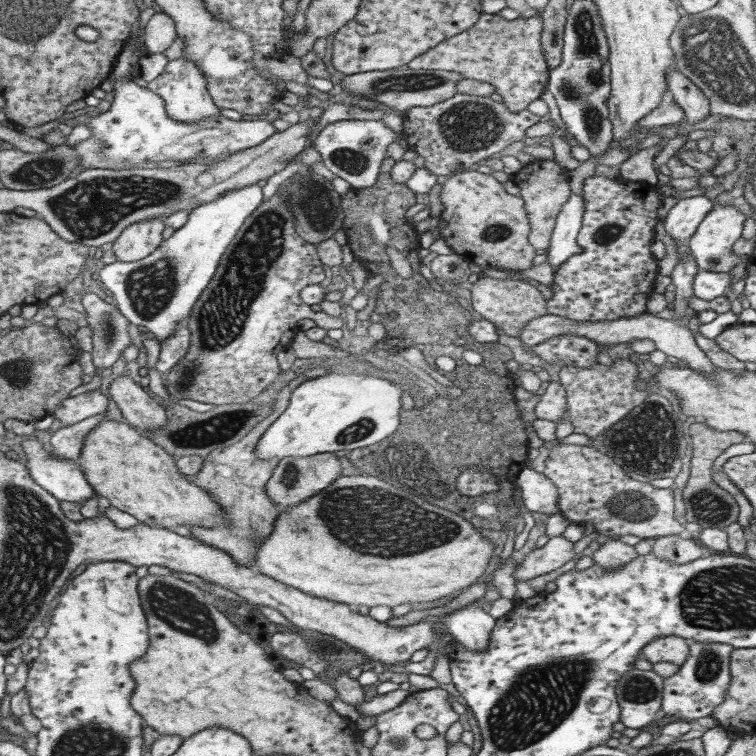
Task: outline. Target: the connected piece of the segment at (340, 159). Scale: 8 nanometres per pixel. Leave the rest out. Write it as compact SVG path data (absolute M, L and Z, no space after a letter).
M338 120L330 122L318 134L314 147L320 152L326 168L338 178L344 178L352 188L368 188L376 182L382 161L387 158L390 144L402 138L403 131L394 131L382 121Z

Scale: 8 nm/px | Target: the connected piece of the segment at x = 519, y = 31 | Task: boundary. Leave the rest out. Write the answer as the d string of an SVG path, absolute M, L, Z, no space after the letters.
M480 14L480 19L472 28L446 39L429 52L414 58L407 66L411 70L431 69L448 70L449 72L460 72L464 78L486 82L495 88L495 98L502 101L512 112L525 111L531 102L540 99L542 91L547 89L549 67L545 60L545 54L541 48L541 33L543 20L541 16L530 16L522 19L506 21L499 14Z

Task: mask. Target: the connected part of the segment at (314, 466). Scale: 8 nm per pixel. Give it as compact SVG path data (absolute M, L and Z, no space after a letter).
M318 453L312 456L289 456L279 460L272 476L266 484L266 495L279 506L278 512L283 516L287 508L318 494L342 474L342 464L334 453Z

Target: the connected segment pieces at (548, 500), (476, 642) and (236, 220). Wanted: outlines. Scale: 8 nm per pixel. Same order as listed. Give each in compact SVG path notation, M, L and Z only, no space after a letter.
M525 466L519 471L515 482L522 490L527 512L534 511L549 516L561 512L558 505L558 487L544 473Z
M469 603L452 613L426 616L420 622L444 622L453 641L471 652L485 652L496 618L482 609L482 605Z
M258 183L228 191L216 200L191 210L186 223L175 230L168 239L163 240L160 246L150 255L136 262L125 263L118 260L104 265L101 269L95 271L95 278L102 281L106 291L109 292L109 298L129 322L144 330L150 330L162 343L164 339L174 335L174 329L176 329L178 323L187 322L191 309L197 304L202 292L212 280L224 251L229 247L242 224L262 203L262 187Z

